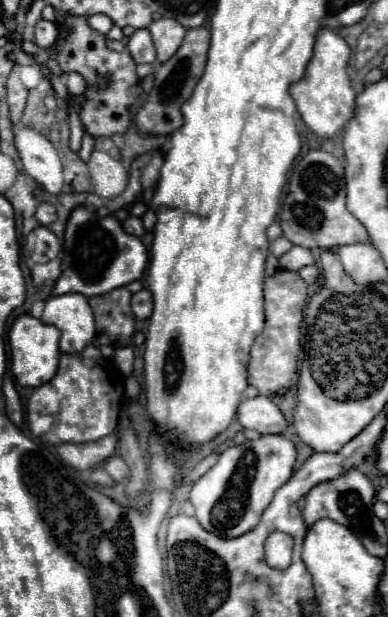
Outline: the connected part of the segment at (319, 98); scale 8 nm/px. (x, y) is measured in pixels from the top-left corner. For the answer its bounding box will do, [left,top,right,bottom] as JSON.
[290,28,356,138]

